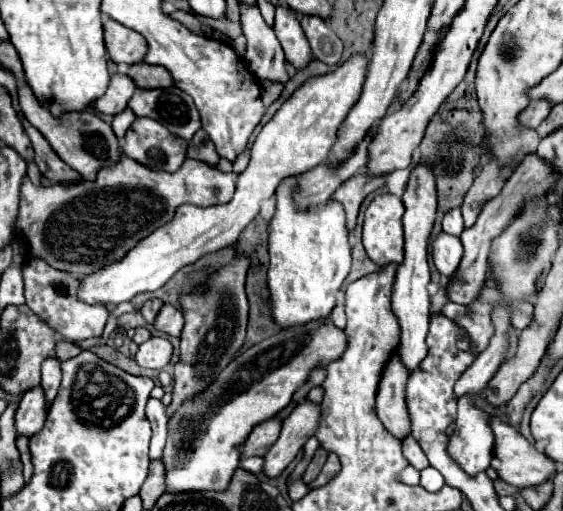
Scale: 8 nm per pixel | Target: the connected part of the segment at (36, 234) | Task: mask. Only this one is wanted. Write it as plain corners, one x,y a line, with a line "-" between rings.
121,151
121,157
115,165
107,165
99,169
99,175
93,181
81,179
75,185
49,185
49,187
35,187
29,177
21,183
21,201
19,201
19,217
17,227
19,233
25,237
29,251
43,257
55,269
67,271
75,277
87,277
95,273
95,269
103,269
103,265
111,265
125,257
129,249
133,249
143,237
171,221
177,205
217,205
227,203
233,197
235,183
239,173
225,173
217,167
211,167
203,161
185,159
183,165
175,173
163,173
155,169
147,169
139,161
127,157

